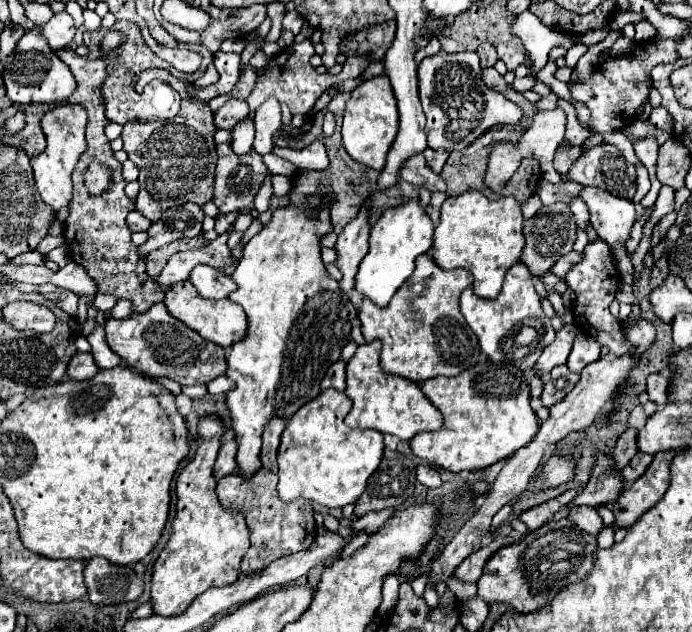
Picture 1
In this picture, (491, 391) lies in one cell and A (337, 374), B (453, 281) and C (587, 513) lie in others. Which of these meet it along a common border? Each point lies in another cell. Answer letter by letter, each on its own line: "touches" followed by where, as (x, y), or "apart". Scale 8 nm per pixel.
A: apart
B: touches (450, 376)
C: apart

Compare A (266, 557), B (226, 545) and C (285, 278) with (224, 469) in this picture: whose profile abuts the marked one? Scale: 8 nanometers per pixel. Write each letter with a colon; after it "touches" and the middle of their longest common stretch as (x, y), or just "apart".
A: touches (226, 475)
B: touches (214, 464)
C: touches (235, 454)

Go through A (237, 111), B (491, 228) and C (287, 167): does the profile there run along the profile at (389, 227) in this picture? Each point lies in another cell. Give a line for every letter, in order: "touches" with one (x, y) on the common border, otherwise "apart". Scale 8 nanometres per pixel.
A: apart
B: touches (433, 238)
C: apart

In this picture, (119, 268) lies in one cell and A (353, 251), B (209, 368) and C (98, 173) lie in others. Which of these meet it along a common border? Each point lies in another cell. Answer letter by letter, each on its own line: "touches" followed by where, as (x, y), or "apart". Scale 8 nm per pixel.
A: apart
B: touches (147, 309)
C: touches (95, 193)

